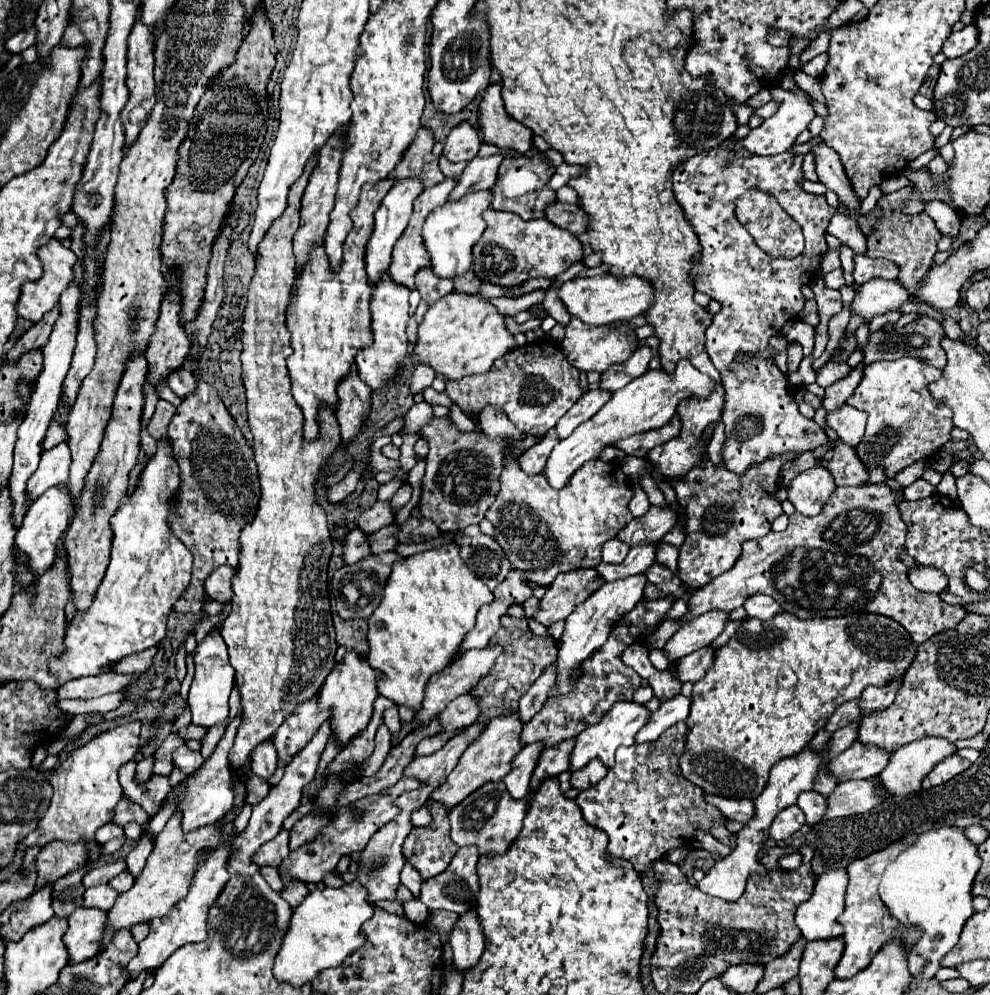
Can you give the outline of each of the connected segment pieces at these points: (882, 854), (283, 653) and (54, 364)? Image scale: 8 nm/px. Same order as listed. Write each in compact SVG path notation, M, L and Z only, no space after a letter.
M894 842L894 844L886 846L880 852L874 852L874 854L868 854L864 858L854 860L848 866L850 884L848 884L848 890L846 890L846 908L840 914L840 922L844 926L844 942L846 942L846 946L844 946L844 956L842 956L840 964L836 966L836 978L850 978L856 972L860 972L862 968L866 968L870 964L872 956L880 950L880 946L888 938L894 938L894 936L902 938L904 936L902 940L906 940L908 946L914 946L920 940L922 930L910 928L914 932L906 932L908 926L900 926L900 922L896 922L896 918L890 914L890 910L886 908L886 904L880 900L880 894L878 894L878 884L880 884L880 876L882 876L884 868L900 852L902 852L900 842Z
M304 174L304 178L296 180L296 186L292 186L292 194L288 194L288 210L276 218L276 222L272 224L272 230L268 230L268 236L264 236L264 242L260 242L260 258L256 260L256 274L250 282L248 288L248 304L244 310L244 324L242 324L242 380L244 380L244 388L246 388L246 398L248 398L248 424L250 430L254 434L254 458L258 464L258 476L260 476L260 484L262 484L262 498L258 504L258 512L256 518L252 520L252 524L244 526L244 532L240 534L240 544L242 544L242 552L240 552L240 566L236 570L234 576L234 584L232 584L232 610L226 616L224 624L222 624L222 638L228 646L228 654L232 660L232 666L236 670L236 686L240 688L240 696L242 696L242 724L238 726L238 734L232 746L232 754L230 758L234 760L234 766L240 766L240 762L244 762L244 758L248 758L248 754L252 754L252 750L262 744L264 740L272 738L278 730L278 726L284 722L284 718L294 710L294 706L298 706L302 700L310 698L316 694L316 690L320 690L320 686L324 684L326 676L330 674L332 666L336 664L334 654L336 654L336 632L334 632L334 622L330 616L330 598L328 598L328 562L332 556L332 538L330 538L330 530L328 530L328 520L326 520L326 512L324 508L318 504L318 496L316 496L316 484L318 480L324 476L324 472L328 474L326 466L332 462L332 456L336 452L336 446L340 444L340 428L336 418L328 418L328 414L324 414L324 438L318 438L318 442L304 442L304 438L300 438L302 434L302 424L304 424L304 416L300 414L300 406L296 406L296 400L290 394L290 374L288 374L288 366L286 366L286 358L292 354L292 346L290 346L290 332L286 328L286 308L290 304L290 294L292 294L292 286L294 286L294 254L292 254L292 236L298 230L298 212L300 212L300 200L304 194L304 188L308 184L308 176Z
M80 262L76 264L76 278L74 284L64 292L64 296L60 296L60 306L62 306L62 314L50 334L48 344L42 348L44 352L44 370L40 372L40 378L36 380L32 398L30 398L30 408L28 408L28 418L24 418L24 422L18 428L18 440L14 446L14 470L10 476L10 498L12 498L12 520L14 520L14 528L18 530L24 514L28 512L28 492L26 492L26 482L28 478L36 472L36 466L40 462L40 454L42 454L42 440L46 436L48 430L48 418L52 418L52 410L56 410L56 402L60 400L62 394L62 382L66 378L66 372L70 368L70 360L72 360L72 352L76 346L76 330L78 330L78 318L76 318L76 298L80 298L80 294L76 294L76 286L80 286Z

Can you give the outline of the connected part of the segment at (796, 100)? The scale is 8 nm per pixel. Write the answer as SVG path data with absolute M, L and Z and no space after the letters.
M774 86L774 88L770 90L770 94L772 94L772 100L780 104L780 106L778 106L778 112L776 112L774 116L766 118L766 120L762 122L762 126L750 130L750 134L748 134L746 138L736 140L736 142L738 142L740 146L744 146L748 152L760 154L760 156L782 154L784 150L790 150L790 148L794 146L798 134L804 132L804 130L810 126L810 122L814 120L814 116L816 116L814 98L812 98L808 92L800 90L800 88L798 88L798 90L784 90L784 88L780 88L780 86Z

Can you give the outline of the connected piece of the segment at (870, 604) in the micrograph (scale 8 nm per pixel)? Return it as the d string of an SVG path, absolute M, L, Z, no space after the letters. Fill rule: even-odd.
M870 484L860 488L836 488L832 498L826 502L818 516L806 518L798 512L790 516L790 524L784 532L770 532L760 540L744 542L744 554L740 562L732 566L732 570L714 578L708 586L696 590L696 594L688 602L688 614L682 620L692 620L698 614L708 610L734 610L742 606L752 594L768 594L776 602L780 602L784 612L796 614L798 618L828 618L828 616L848 616L860 612L874 612L882 616L890 616L900 622L912 636L916 644L926 642L938 632L956 628L966 616L968 610L964 606L950 606L940 600L936 594L924 594L916 590L908 580L908 568L900 562L900 554L906 552L906 530L900 518L900 510L892 502L892 492L886 484ZM786 554L788 566L800 566L800 576L794 580L794 572L786 570ZM844 586L858 586L862 592L842 592Z

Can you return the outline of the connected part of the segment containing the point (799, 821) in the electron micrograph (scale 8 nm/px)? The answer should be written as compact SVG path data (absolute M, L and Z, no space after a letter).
M788 806L784 808L772 822L770 830L768 830L768 838L774 842L784 842L788 840L802 824L806 822L804 812L798 806Z

